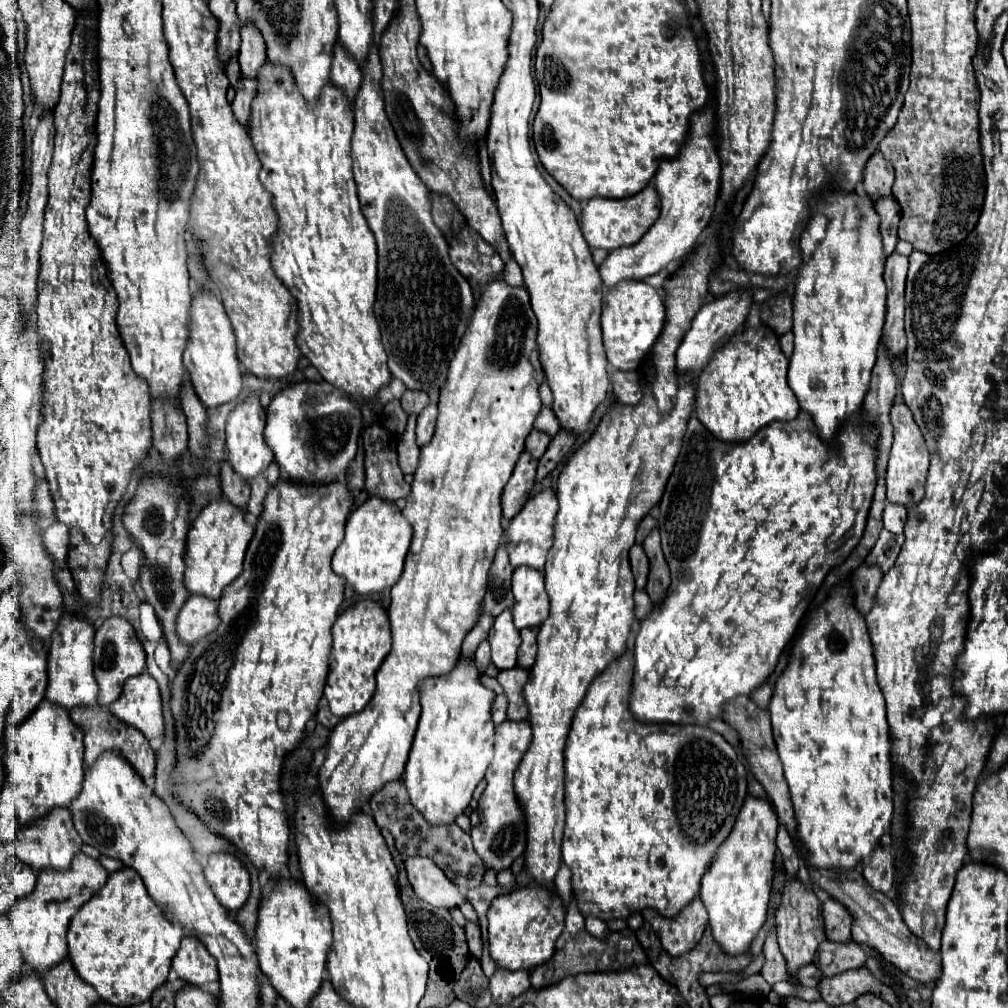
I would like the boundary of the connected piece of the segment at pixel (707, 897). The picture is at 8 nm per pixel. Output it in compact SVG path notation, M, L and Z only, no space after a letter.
M748 794L736 818L732 834L722 842L716 858L702 878L700 898L710 914L710 928L716 942L730 954L742 954L750 948L754 936L762 928L768 910L768 898L774 878L778 816L764 798Z

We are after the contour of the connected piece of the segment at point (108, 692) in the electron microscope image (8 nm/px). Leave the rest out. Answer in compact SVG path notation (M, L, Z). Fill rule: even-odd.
M110 616L102 622L96 630L94 638L94 676L98 682L98 704L108 706L112 704L124 686L124 680L130 676L138 676L144 672L146 666L146 652L132 628L132 624L122 616Z

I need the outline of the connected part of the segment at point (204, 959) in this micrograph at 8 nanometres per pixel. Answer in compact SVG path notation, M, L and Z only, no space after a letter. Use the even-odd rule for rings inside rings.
M184 936L182 946L178 954L174 956L172 968L176 970L178 978L190 982L190 984L204 984L218 980L218 968L216 958L206 950L202 942L198 942L196 936Z

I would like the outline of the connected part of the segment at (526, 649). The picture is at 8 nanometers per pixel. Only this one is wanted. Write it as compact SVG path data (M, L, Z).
M524 628L522 632L522 646L518 650L518 666L522 668L532 668L534 664L534 658L536 658L536 634L538 634L538 628Z

